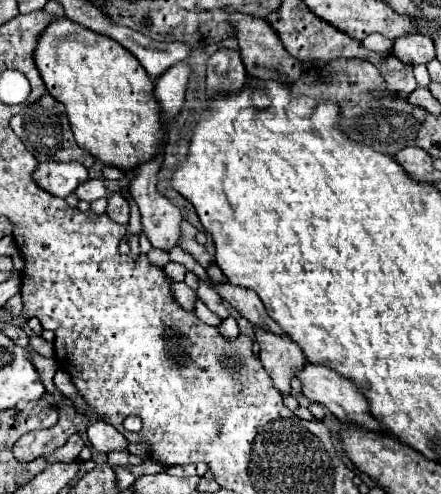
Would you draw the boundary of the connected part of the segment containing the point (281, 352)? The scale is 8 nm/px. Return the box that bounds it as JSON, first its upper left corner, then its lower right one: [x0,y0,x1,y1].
[256,328,306,396]

